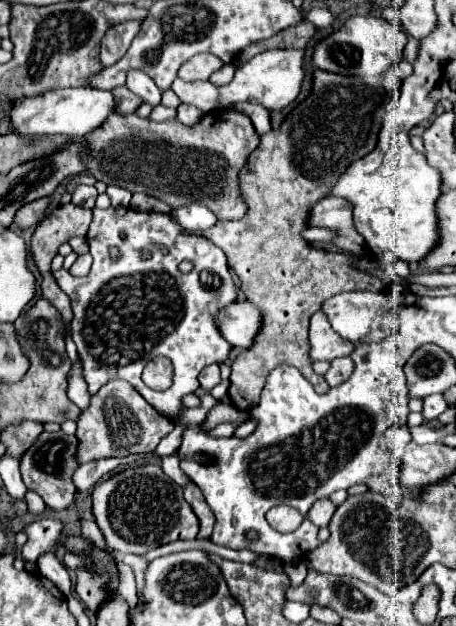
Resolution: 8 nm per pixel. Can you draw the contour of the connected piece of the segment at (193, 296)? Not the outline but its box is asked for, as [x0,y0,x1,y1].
[54,208,238,418]

